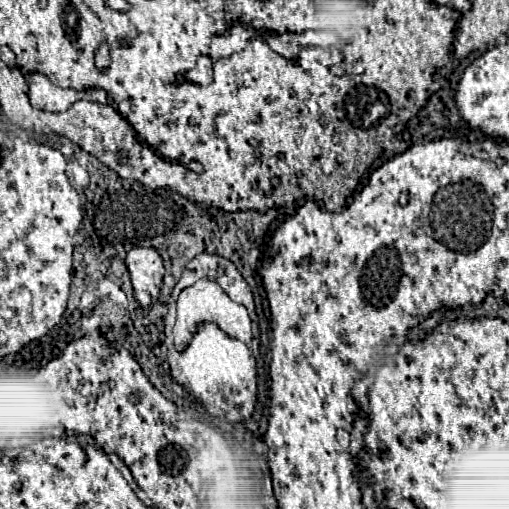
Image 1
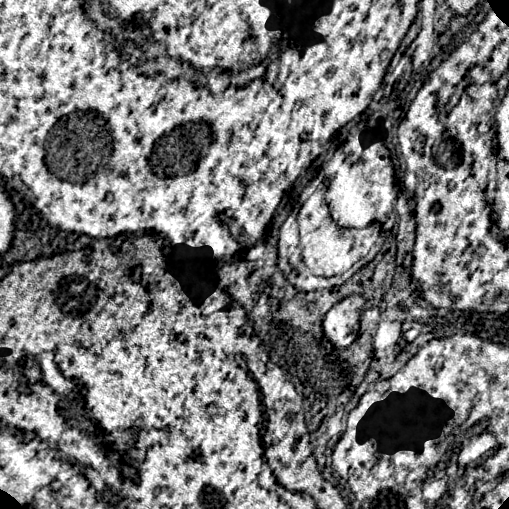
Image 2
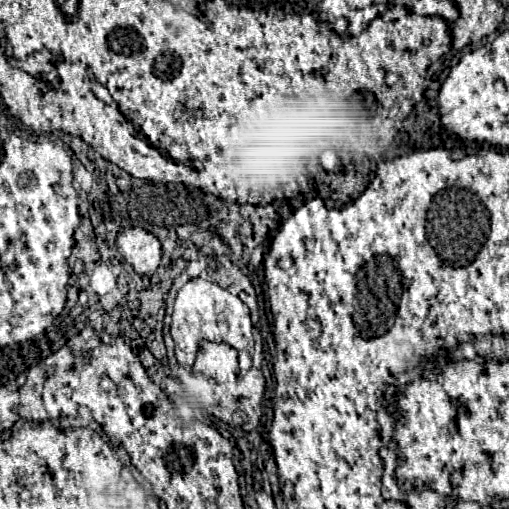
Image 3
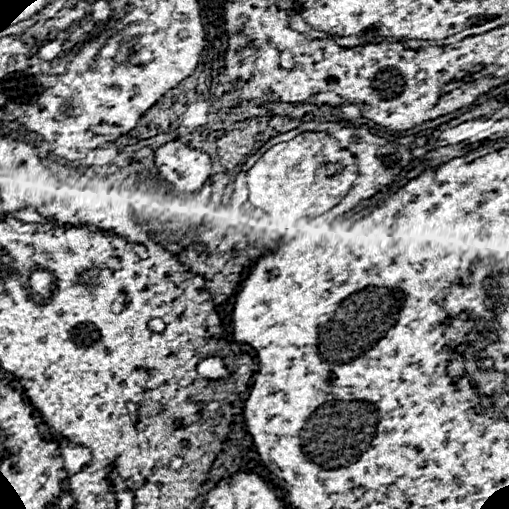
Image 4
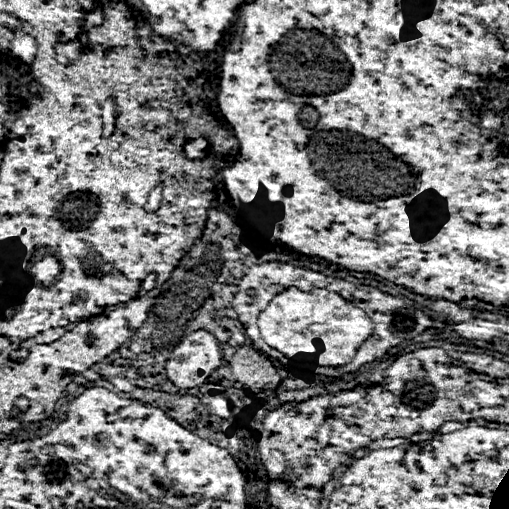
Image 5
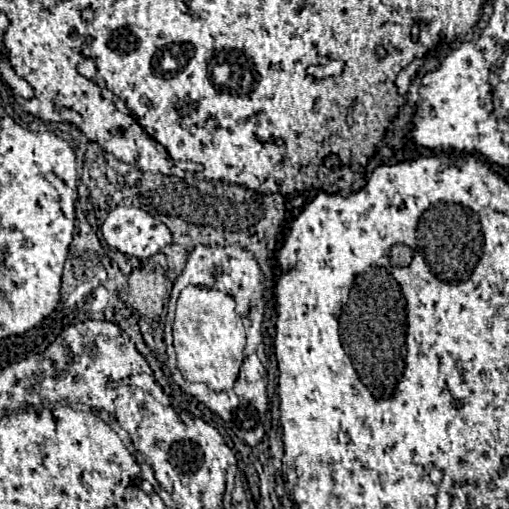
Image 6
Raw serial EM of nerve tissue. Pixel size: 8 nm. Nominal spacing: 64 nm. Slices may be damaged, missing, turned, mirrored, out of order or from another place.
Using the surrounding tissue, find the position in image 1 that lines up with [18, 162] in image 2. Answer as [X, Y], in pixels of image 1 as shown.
[494, 169]

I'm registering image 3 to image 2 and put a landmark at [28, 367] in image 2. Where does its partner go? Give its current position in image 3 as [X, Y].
[352, 21]

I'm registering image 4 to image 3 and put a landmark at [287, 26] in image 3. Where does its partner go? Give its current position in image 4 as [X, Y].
[75, 407]

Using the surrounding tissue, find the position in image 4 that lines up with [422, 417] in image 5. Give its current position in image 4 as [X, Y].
[388, 62]

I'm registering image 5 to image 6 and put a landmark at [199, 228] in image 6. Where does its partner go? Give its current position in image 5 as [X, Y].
[210, 297]

